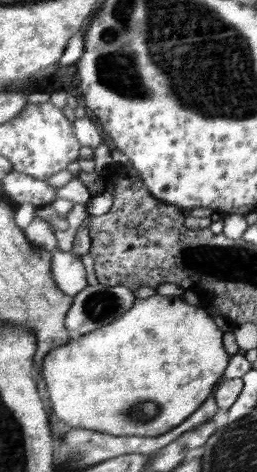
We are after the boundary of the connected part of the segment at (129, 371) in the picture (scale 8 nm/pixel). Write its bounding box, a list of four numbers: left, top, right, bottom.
[41,292,228,436]

